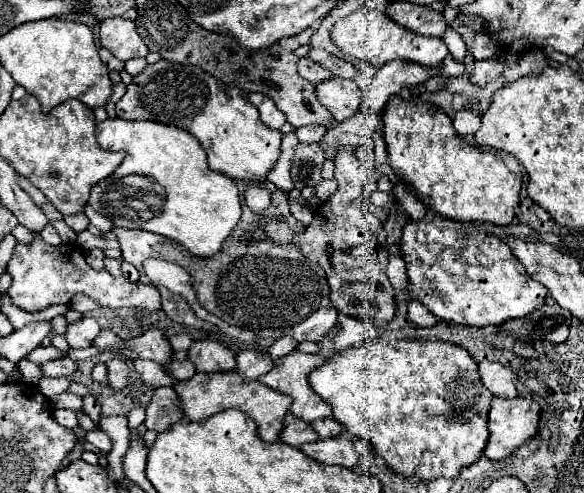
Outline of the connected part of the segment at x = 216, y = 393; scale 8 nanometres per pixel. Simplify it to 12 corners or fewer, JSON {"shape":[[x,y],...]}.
{"shape":[[236,371],[196,373],[174,390],[190,421],[240,409],[280,441],[292,405]]}

